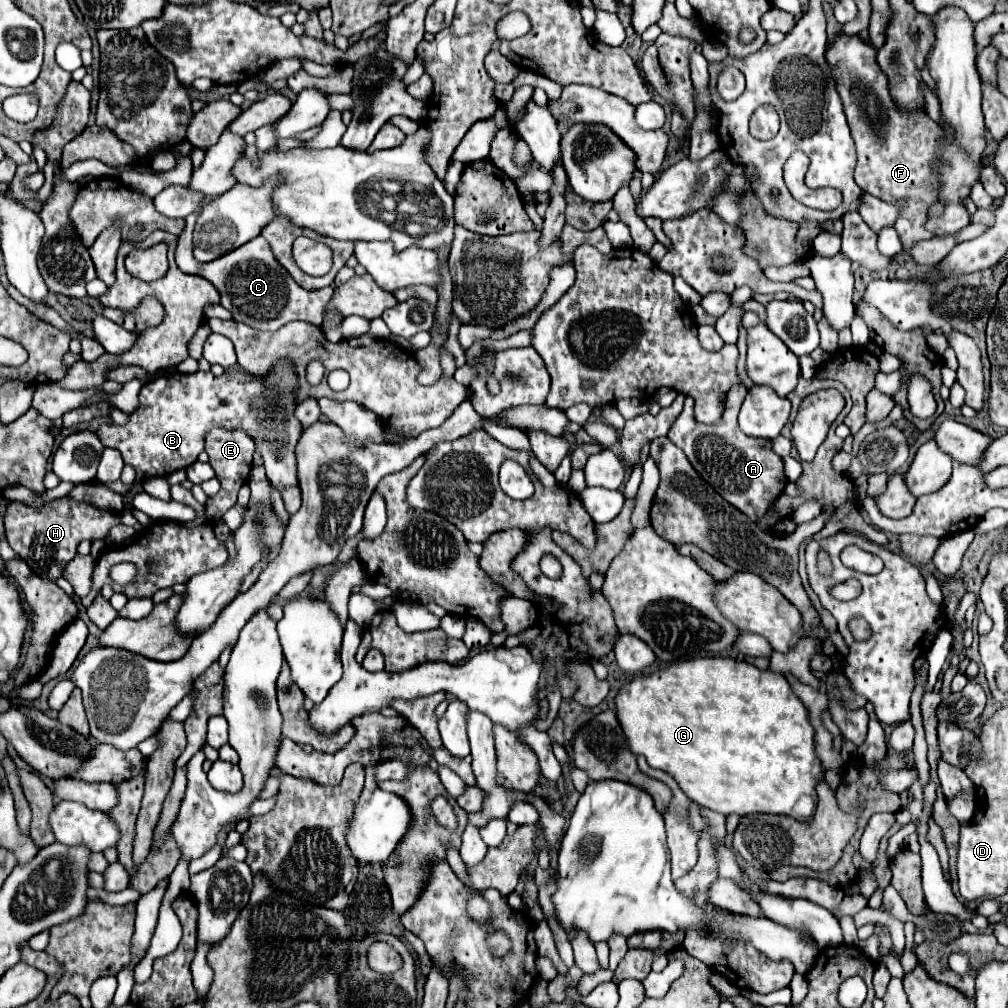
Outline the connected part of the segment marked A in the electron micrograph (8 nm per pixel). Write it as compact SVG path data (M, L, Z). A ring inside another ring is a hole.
M742 384L732 386L728 390L728 402L724 416L716 424L700 424L696 422L694 414L690 412L690 396L686 398L682 414L672 424L668 438L684 450L690 464L696 472L732 506L740 512L748 514L752 522L762 518L768 506L782 494L786 486L786 476L782 468L782 458L772 450L772 442L764 438L750 438L738 428L738 410L746 396L746 388ZM710 438L710 440L708 440ZM714 440L714 442L712 442ZM718 442L718 444L716 444Z

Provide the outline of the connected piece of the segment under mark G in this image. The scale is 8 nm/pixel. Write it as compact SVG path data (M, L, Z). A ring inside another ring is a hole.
M698 656L692 660L684 660L684 662L674 662L662 670L652 672L652 674L640 674L634 680L630 680L628 684L624 684L618 690L614 704L616 704L614 712L616 712L616 718L622 726L622 730L624 730L628 750L636 756L644 756L652 768L672 774L672 778L678 782L680 790L684 790L684 794L692 802L696 802L698 806L710 808L714 812L720 812L724 816L728 816L728 814L746 816L746 814L758 814L758 812L792 814L792 808L798 802L798 798L806 792L814 792L814 786L820 778L822 764L820 764L818 756L814 754L814 728L808 722L808 710L798 700L798 696L792 692L790 684L786 682L786 678L782 674L776 674L770 670L758 670L754 664L750 664L746 660L738 662L734 658L722 658L722 656Z

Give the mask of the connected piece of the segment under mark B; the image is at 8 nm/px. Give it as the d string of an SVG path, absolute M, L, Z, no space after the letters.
M280 364L264 380L242 372L224 372L222 376L214 376L212 372L174 372L142 386L140 406L128 414L126 426L100 426L96 434L104 446L120 450L124 462L134 466L138 478L132 492L138 492L142 482L150 476L168 476L194 464L204 450L204 434L210 428L240 428L256 442L264 458L266 476L282 494L288 486L298 486L294 448L300 440L302 426L294 418L294 390L296 374L288 364Z

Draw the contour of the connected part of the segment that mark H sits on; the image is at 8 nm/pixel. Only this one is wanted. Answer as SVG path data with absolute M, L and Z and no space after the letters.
M58 498L34 510L22 502L10 502L4 516L6 538L10 538L12 550L46 582L56 582L62 576L64 566L78 554L78 544L82 540L106 540L112 526L120 522L118 514L94 510L88 504L72 502L68 498Z

